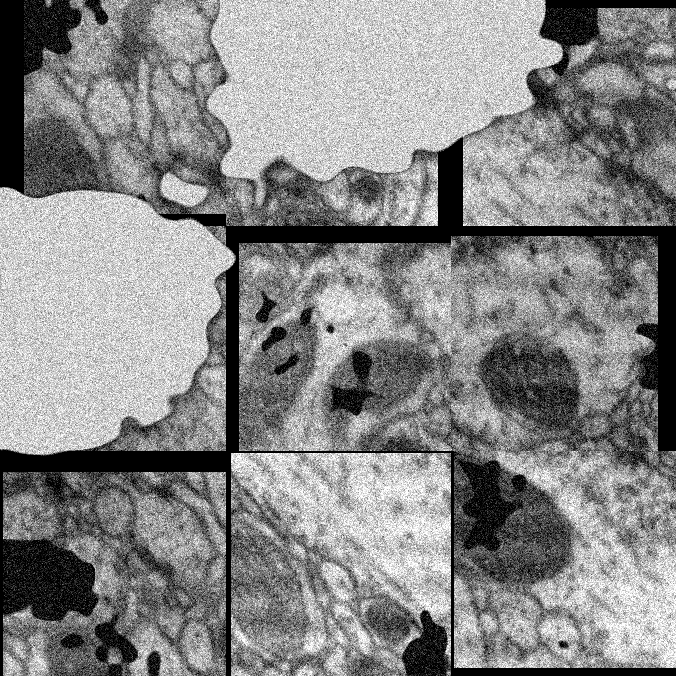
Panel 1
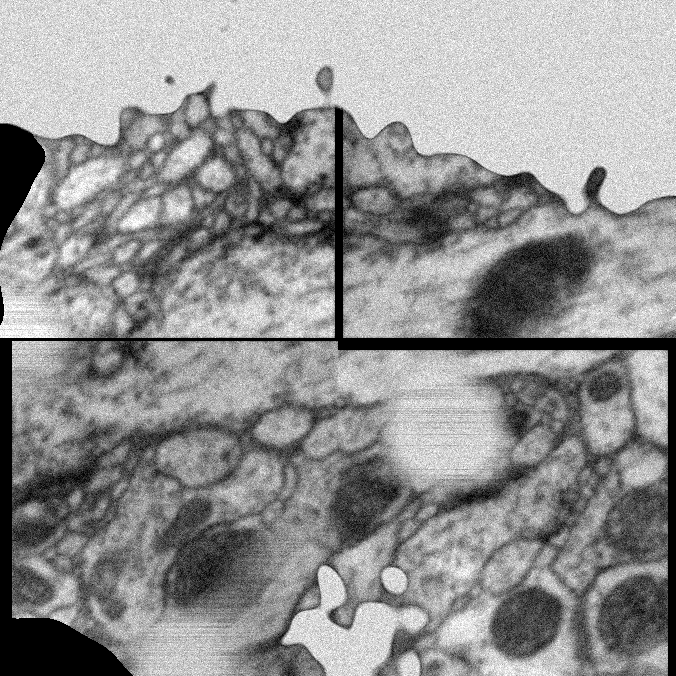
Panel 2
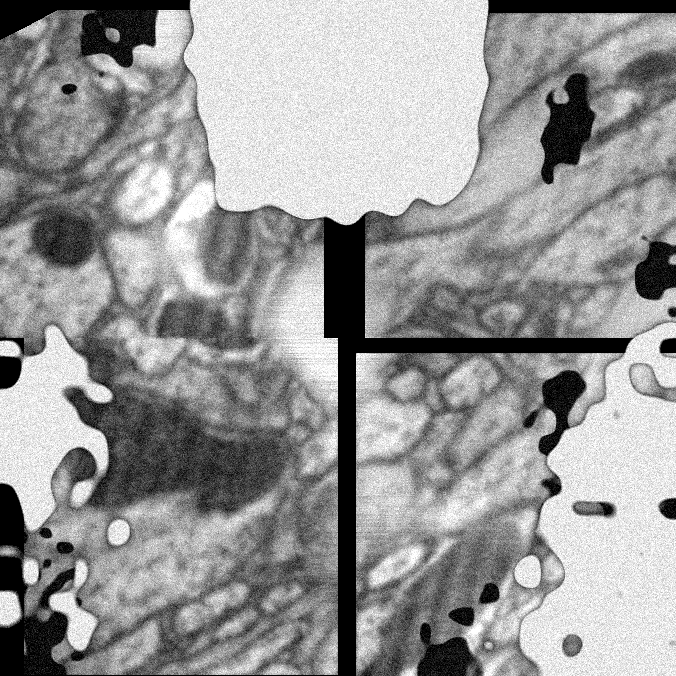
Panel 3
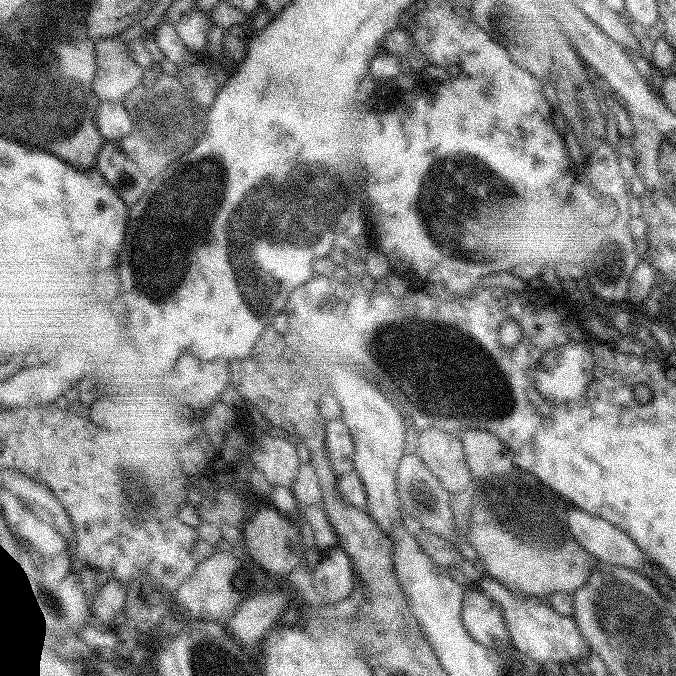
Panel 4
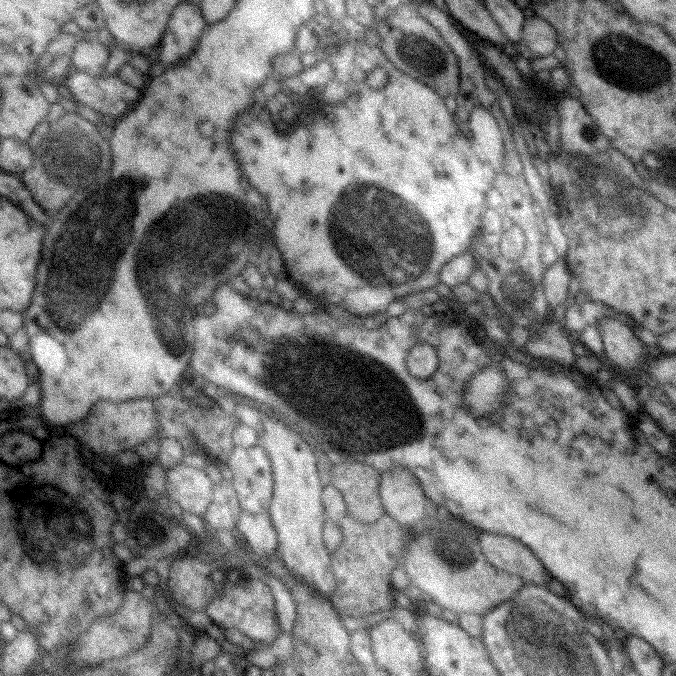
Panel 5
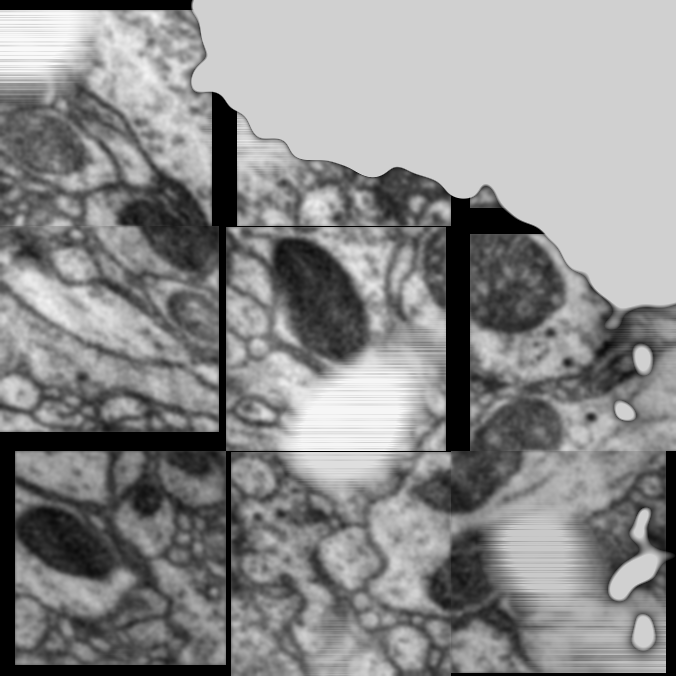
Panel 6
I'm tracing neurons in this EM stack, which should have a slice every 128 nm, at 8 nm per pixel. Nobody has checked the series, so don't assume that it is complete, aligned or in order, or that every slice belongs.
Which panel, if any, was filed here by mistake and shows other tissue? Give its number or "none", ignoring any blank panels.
3

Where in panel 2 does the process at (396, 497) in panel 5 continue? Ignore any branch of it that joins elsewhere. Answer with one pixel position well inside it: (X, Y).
(328, 436)

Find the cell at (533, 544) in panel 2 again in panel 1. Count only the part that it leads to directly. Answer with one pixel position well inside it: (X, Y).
(113, 512)

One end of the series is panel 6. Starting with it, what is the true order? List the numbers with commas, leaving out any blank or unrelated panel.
6, 4, 5, 1, 2

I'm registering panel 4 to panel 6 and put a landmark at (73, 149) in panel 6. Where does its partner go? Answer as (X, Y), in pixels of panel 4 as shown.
(624, 601)

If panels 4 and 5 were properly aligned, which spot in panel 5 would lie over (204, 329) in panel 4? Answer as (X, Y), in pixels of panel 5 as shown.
(115, 362)

